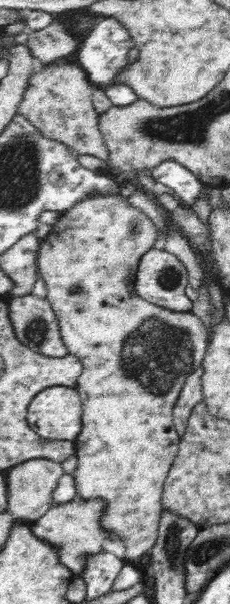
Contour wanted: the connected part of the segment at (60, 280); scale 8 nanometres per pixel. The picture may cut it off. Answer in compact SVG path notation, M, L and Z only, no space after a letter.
M113 193L113 195L87 195L83 199L79 199L71 209L67 209L65 213L61 213L61 217L57 219L57 223L53 225L53 231L47 239L41 241L41 249L37 255L37 269L41 279L47 285L47 301L51 303L53 311L59 317L59 325L61 325L61 333L63 333L63 341L69 349L69 353L73 357L79 357L83 363L83 373L79 377L79 383L75 385L75 389L81 395L83 401L83 429L75 439L75 455L79 459L79 465L73 473L75 477L75 489L79 493L79 497L83 501L103 501L103 515L101 515L101 527L107 529L111 533L113 539L123 541L125 545L125 561L129 559L137 559L145 553L151 551L151 547L155 545L157 537L159 537L159 517L163 511L163 491L165 491L165 479L169 475L169 469L179 453L179 443L181 437L177 433L175 427L175 419L173 419L173 405L177 401L177 397L181 395L181 387L185 383L185 379L201 373L201 363L205 357L205 349L207 349L207 339L209 339L209 329L205 325L205 321L201 321L201 317L197 317L193 311L171 311L165 307L159 307L155 303L149 303L141 297L135 295L135 277L137 277L137 269L139 269L139 261L141 257L159 247L159 227L137 207L133 207L129 203L129 197L123 197L121 193Z

